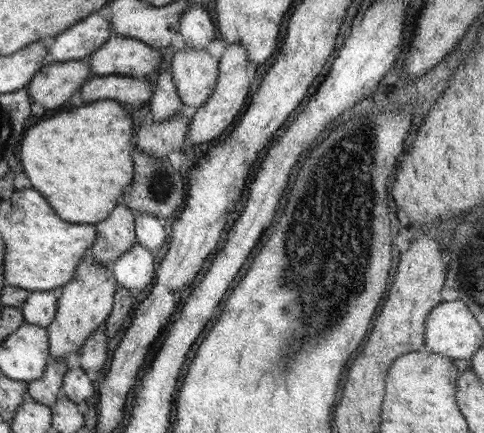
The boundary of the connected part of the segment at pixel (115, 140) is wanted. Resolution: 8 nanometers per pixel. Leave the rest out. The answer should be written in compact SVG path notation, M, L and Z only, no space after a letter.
M110 99L88 104L78 103L74 108L74 113L72 113L72 111L58 113L56 117L44 119L44 121L36 123L32 129L26 131L26 135L24 135L22 143L20 143L20 163L22 163L22 169L24 169L24 173L28 175L28 179L32 181L32 187L34 187L36 191L40 191L44 199L48 199L48 203L54 207L54 211L56 211L56 215L58 215L60 219L66 219L67 223L96 225L106 220L110 212L118 205L118 201L122 200L120 195L126 190L124 187L132 183L132 175L134 175L134 171L132 171L132 150L134 149L132 149L132 141L130 141L130 137L134 135L134 127L132 127L130 115L132 115L131 110L128 109L128 111L126 111L124 106L120 105L118 101Z

